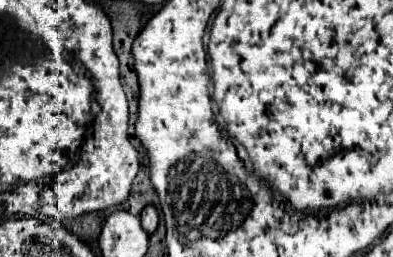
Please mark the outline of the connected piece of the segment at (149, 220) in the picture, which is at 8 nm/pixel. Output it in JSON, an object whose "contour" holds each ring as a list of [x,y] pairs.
{"contour":[[[146,206],[142,210],[142,228],[146,234],[154,234],[156,226],[158,226],[158,212],[156,212],[156,208]]]}

